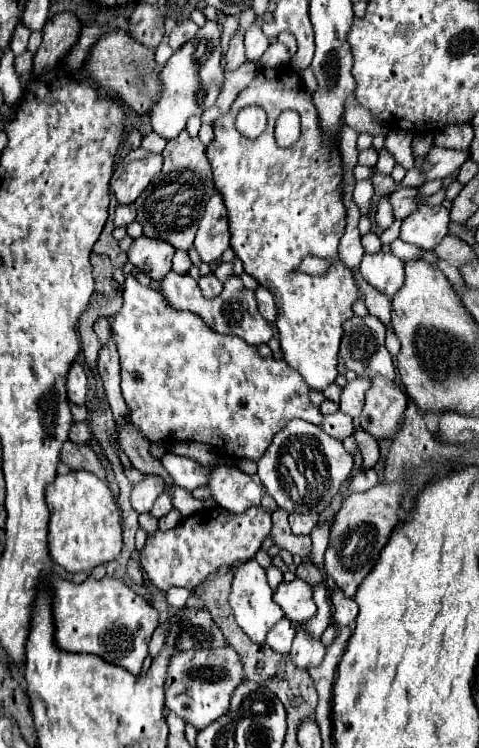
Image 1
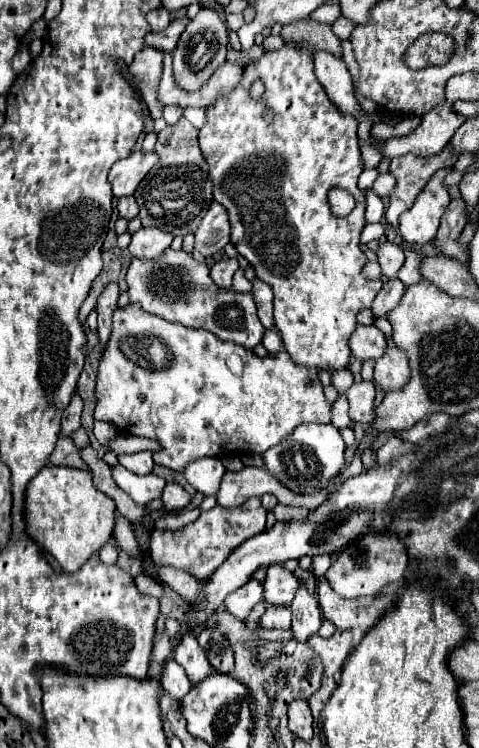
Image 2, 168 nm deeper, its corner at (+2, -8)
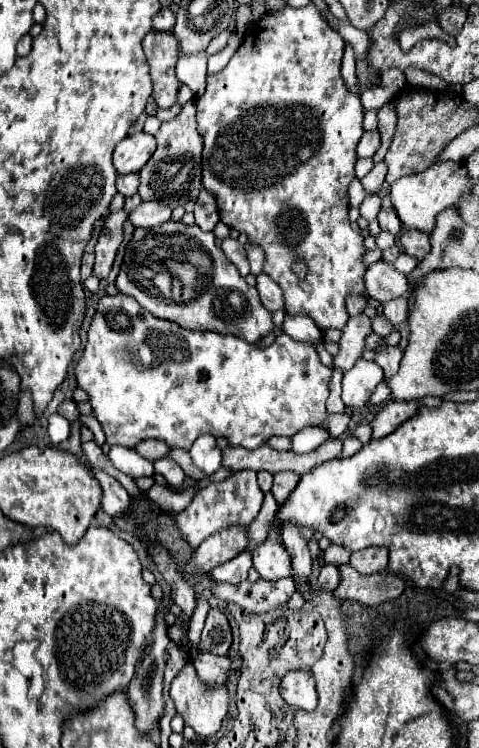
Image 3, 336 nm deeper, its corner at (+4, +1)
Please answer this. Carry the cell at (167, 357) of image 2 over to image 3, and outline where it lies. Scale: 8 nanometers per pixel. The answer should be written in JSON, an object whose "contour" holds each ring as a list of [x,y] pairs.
{"contour":[[[117,293],[103,295],[97,303],[87,345],[75,365],[75,379],[89,395],[93,415],[101,423],[109,445],[135,447],[145,439],[161,439],[169,447],[189,449],[199,435],[211,433],[213,437],[227,437],[233,445],[257,449],[273,435],[291,437],[323,421],[331,369],[321,363],[315,347],[295,341],[283,331],[263,349],[235,335],[183,329],[153,317],[133,297]]]}

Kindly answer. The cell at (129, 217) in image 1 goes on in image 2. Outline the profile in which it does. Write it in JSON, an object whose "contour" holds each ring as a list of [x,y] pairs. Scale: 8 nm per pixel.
{"contour":[[[129,196],[129,198],[119,198],[119,200],[117,200],[117,212],[119,212],[119,216],[125,218],[125,220],[135,218],[135,216],[137,216],[137,202],[135,202],[135,198],[133,198],[133,196]]]}

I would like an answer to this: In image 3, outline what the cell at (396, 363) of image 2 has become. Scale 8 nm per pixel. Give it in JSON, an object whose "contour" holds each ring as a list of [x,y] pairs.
{"contour":[[[401,295],[401,297],[395,297],[395,299],[389,299],[387,303],[383,303],[383,315],[391,319],[393,325],[401,325],[403,321],[407,321],[407,297]]]}

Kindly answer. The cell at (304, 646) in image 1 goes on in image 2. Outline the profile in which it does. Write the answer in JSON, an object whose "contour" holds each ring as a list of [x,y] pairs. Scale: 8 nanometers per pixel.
{"contour":[[[301,584],[301,590],[289,608],[293,612],[293,640],[309,642],[309,638],[321,628],[321,608],[317,606],[317,596],[309,594]]]}

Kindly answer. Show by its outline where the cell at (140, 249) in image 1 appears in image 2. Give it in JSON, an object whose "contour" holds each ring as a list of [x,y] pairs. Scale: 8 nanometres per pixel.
{"contour":[[[141,228],[133,234],[127,250],[131,252],[133,258],[145,260],[145,262],[155,262],[157,258],[161,258],[165,254],[165,250],[169,248],[171,242],[173,242],[173,236],[165,234],[163,230]]]}

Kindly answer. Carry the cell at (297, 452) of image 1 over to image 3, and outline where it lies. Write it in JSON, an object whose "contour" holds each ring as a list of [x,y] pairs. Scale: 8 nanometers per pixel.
{"contour":[[[319,427],[301,429],[299,433],[293,435],[293,449],[291,451],[297,451],[297,453],[311,451],[311,449],[319,447],[327,437],[329,437],[329,433],[323,433],[323,429],[319,429]]]}

